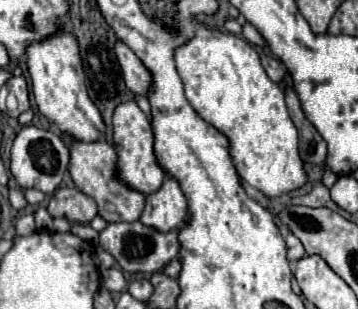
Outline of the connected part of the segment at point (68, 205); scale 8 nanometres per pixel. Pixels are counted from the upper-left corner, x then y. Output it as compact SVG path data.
M63 187L55 191L47 209L51 217L65 217L69 223L89 223L97 215L95 199L75 187Z

